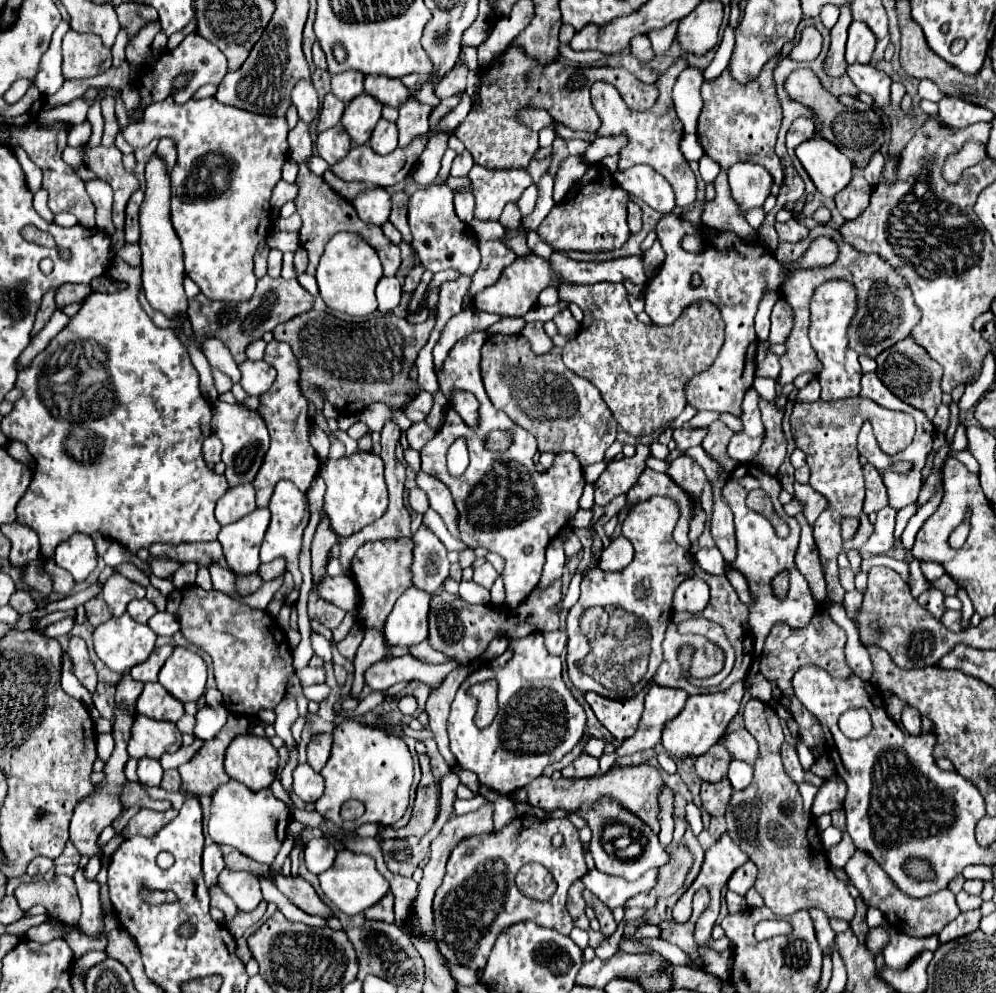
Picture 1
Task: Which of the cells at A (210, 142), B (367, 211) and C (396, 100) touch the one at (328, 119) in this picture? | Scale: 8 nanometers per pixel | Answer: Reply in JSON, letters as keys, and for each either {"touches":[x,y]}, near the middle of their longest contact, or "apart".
{"A":"apart","B":"apart","C":"apart"}

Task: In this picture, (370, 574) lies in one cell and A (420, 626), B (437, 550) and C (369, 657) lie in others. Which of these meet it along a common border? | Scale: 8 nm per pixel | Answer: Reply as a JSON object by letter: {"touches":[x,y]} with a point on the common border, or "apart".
{"A":{"touches":[393,606]},"B":{"touches":[412,561]},"C":{"touches":[376,629]}}

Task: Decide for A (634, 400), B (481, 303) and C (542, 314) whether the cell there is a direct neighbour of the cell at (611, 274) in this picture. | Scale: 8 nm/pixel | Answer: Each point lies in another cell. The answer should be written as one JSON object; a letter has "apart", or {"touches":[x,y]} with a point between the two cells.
{"A":{"touches":[591,284]},"B":{"touches":[554,269]},"C":"apart"}

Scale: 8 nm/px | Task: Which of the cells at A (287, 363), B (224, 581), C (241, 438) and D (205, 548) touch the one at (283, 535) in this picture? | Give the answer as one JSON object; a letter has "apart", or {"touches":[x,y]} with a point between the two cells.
{"A":{"touches":[278,482]},"B":"apart","C":"apart","D":"apart"}

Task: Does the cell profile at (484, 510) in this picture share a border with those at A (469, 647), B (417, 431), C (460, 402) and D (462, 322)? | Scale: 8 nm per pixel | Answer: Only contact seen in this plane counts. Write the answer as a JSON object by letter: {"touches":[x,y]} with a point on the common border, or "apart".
{"A":{"touches":[520,602]},"B":{"touches":[429,439]},"C":{"touches":[460,415]},"D":{"touches":[454,344]}}

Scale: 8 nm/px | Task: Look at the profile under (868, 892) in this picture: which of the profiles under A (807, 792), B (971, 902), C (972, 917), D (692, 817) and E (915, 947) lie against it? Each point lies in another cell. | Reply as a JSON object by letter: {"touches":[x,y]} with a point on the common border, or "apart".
{"A":"apart","B":{"touches":[957,903]},"C":{"touches":[950,922]},"D":"apart","E":{"touches":[911,935]}}

